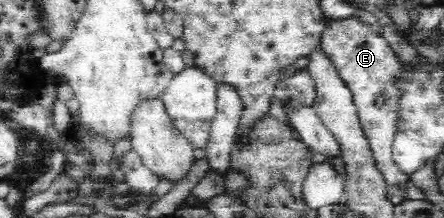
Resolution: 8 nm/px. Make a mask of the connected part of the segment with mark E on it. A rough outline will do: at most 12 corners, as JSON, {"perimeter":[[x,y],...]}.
{"perimeter":[[328,20],[317,51],[349,89],[374,167],[403,201],[391,150],[400,60],[374,25]]}

